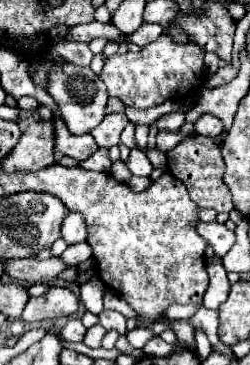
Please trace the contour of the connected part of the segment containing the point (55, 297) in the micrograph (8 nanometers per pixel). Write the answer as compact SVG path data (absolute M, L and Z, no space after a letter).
M49 287L49 291L41 297L31 297L21 313L21 319L27 323L37 323L55 317L69 317L77 311L79 299L73 295L69 287Z

